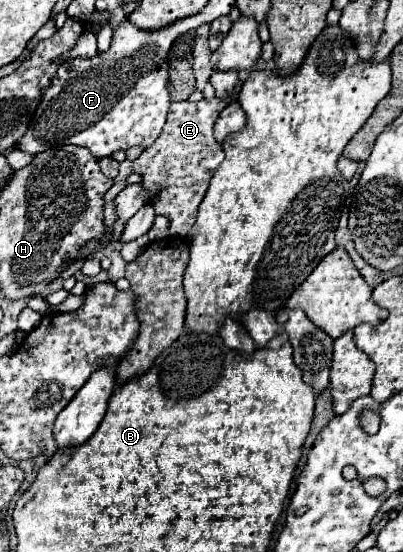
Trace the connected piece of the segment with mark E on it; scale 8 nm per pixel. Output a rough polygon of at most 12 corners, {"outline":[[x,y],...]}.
{"outline":[[237,100],[173,102],[133,162],[149,204],[187,236],[225,154],[213,138]]}

